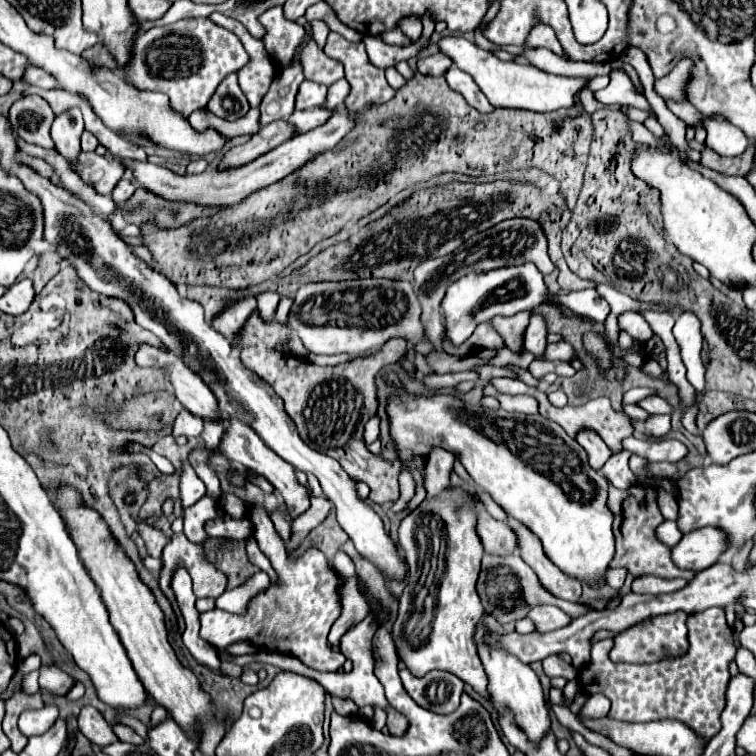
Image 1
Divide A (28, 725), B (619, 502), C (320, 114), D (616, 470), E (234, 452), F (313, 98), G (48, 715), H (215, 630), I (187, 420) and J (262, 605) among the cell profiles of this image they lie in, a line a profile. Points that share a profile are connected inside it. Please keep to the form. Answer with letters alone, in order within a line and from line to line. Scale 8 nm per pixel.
A G
B
C
D
E
F
H J
I

